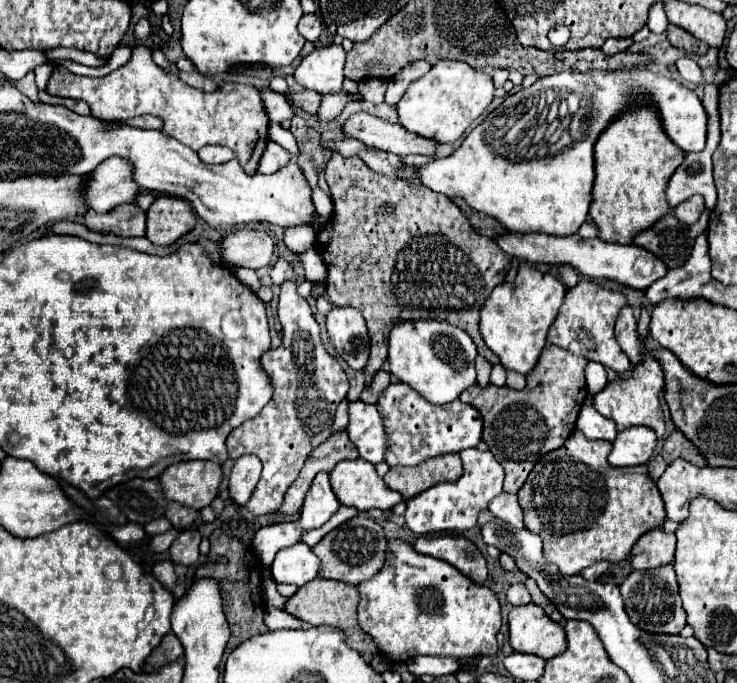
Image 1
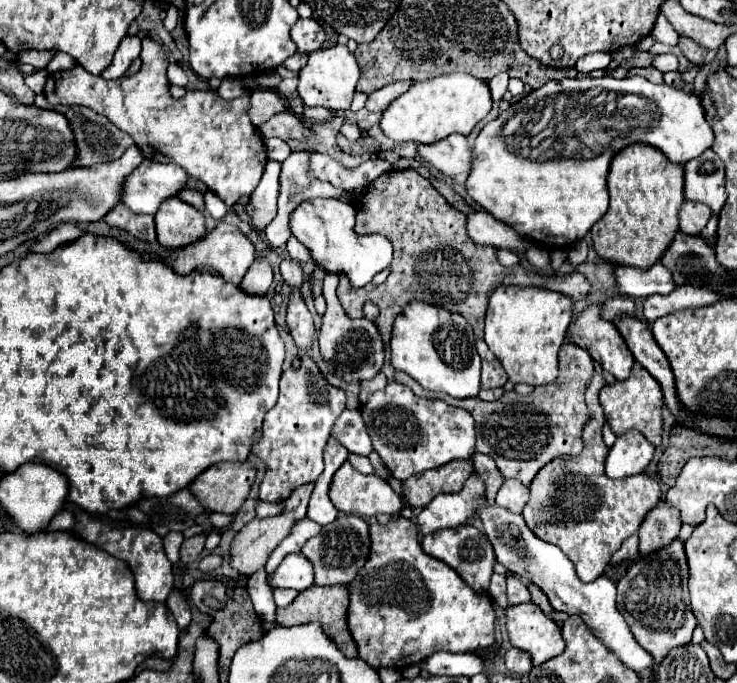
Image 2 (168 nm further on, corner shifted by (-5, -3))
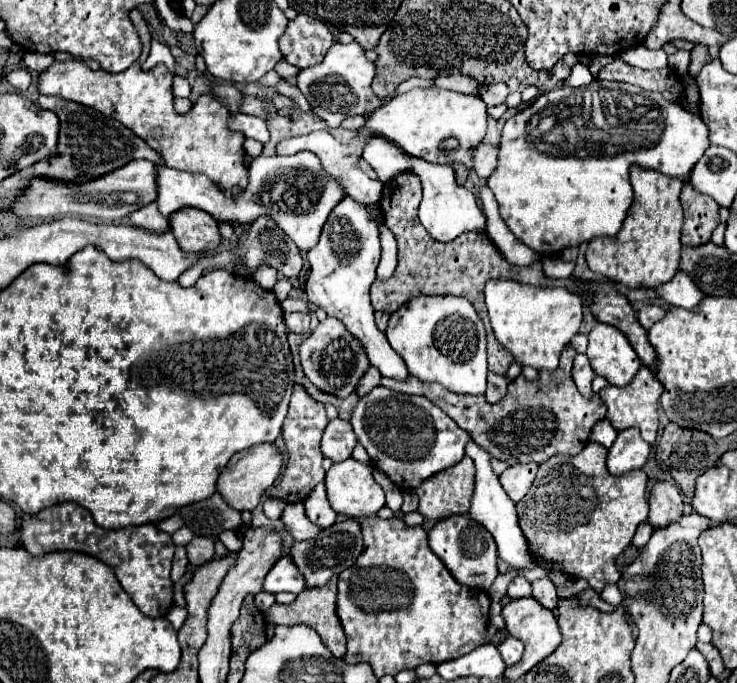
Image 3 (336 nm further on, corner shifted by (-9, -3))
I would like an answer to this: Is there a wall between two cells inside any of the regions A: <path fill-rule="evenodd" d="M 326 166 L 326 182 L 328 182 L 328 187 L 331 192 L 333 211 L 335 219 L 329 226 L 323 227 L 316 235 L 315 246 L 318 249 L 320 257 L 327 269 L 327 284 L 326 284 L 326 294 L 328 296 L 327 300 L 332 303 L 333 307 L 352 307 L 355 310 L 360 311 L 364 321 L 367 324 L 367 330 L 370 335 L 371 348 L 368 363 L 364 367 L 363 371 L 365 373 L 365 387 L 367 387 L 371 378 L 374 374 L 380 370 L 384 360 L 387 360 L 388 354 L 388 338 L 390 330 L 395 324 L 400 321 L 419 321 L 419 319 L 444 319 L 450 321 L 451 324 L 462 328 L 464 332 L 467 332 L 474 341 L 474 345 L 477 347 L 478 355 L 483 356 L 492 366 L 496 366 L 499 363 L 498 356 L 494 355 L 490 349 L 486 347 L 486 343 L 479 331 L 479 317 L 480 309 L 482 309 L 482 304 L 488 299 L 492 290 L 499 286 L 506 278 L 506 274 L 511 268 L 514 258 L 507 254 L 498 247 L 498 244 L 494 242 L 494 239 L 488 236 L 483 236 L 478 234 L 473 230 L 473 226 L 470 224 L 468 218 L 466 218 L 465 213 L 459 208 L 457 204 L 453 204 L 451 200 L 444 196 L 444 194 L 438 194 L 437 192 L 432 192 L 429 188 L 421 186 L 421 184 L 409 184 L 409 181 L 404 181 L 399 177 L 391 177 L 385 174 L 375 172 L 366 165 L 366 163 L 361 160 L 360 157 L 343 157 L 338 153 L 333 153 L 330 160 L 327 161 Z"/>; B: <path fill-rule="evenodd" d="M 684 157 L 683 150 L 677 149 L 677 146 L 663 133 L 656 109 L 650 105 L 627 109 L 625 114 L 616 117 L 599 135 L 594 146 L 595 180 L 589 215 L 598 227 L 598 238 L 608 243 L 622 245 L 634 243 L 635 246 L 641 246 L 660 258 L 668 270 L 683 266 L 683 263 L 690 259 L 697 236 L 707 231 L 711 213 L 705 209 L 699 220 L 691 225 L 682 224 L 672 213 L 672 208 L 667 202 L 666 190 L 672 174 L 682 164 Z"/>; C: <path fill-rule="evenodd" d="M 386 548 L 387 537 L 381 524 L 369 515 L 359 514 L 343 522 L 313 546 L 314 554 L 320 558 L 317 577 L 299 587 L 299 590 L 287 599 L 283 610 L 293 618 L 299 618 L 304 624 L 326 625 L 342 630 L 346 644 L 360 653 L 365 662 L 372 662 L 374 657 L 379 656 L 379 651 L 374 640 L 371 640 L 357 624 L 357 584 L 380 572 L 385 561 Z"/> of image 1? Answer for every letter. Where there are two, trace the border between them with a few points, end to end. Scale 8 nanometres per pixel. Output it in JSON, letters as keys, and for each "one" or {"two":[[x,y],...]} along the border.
{"A":"one","B":{"two":[[671,213],[667,213],[638,233],[633,238],[633,242]]},"C":{"two":[[317,577],[352,583],[356,587]]}}

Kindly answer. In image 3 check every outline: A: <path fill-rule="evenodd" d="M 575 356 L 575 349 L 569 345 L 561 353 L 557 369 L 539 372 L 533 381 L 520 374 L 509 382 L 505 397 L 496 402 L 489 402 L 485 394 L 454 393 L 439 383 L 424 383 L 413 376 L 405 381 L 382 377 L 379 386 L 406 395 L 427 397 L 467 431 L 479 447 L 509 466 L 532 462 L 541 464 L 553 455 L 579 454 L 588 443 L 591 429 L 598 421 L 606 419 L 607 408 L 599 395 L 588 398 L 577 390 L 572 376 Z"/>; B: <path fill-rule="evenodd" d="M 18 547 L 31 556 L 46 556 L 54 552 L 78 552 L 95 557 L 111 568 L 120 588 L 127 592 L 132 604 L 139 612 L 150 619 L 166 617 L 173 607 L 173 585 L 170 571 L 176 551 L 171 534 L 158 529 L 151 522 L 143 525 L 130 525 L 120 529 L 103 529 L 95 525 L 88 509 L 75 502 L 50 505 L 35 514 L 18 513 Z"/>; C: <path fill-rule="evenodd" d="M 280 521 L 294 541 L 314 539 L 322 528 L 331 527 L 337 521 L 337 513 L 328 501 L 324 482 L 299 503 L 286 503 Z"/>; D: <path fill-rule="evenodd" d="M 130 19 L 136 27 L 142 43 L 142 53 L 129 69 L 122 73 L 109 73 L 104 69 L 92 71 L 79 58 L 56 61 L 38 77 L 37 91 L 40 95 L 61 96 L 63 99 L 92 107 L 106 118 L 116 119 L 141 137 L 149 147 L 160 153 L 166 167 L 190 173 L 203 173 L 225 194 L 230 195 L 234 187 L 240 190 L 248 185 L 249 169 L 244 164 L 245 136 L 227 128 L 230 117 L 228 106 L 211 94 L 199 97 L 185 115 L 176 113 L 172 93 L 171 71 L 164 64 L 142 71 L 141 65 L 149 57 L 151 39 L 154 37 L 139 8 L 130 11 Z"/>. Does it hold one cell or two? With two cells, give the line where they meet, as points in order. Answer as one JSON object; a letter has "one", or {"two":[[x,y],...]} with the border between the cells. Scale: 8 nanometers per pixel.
{"A":"one","B":"one","C":{"two":[[302,502],[306,517],[322,527]]},"D":"one"}

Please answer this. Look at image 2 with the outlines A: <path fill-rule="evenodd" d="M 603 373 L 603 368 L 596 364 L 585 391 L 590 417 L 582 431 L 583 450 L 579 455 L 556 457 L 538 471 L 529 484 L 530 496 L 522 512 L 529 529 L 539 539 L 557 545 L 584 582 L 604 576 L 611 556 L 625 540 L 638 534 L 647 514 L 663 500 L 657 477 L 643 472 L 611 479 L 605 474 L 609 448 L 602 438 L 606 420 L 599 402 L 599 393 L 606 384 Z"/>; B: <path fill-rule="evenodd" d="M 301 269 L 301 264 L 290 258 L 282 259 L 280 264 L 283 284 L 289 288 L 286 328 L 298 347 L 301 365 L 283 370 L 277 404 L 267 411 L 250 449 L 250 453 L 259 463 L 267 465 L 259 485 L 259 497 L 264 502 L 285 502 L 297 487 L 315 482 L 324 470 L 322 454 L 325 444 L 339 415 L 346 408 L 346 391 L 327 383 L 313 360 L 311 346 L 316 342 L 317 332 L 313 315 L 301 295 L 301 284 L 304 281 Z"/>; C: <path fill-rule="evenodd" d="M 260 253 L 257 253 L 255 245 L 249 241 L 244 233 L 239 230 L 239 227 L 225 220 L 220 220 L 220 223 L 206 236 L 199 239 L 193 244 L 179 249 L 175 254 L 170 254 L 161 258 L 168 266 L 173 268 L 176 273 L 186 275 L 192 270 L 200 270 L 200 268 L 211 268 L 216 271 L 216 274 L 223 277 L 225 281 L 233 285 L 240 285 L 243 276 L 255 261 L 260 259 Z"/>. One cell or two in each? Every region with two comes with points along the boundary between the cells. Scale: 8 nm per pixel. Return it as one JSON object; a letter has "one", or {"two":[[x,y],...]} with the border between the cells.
{"A":"one","B":"one","C":"one"}

